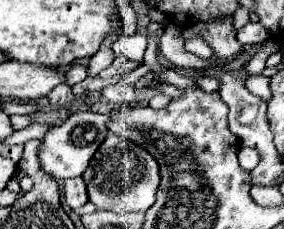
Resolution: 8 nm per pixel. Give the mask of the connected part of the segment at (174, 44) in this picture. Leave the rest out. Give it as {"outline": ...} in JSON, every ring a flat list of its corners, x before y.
{"outline":[[167,22,165,32,161,36,161,42,159,42,159,50,173,66,177,66,177,68,205,68,205,70,219,68,219,64,213,60,203,60,203,58,189,54,183,48,183,42,185,42,183,40,183,28]]}

